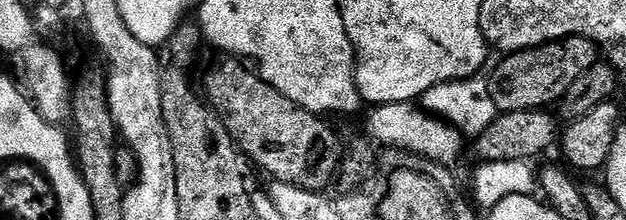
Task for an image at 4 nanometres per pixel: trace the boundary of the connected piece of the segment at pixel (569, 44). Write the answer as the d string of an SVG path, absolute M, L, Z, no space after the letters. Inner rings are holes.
M567 36L536 48L507 53L501 60L504 61L487 77L497 113L547 109L561 100L581 74L586 74L590 66L598 63L598 49L594 42L586 38Z

